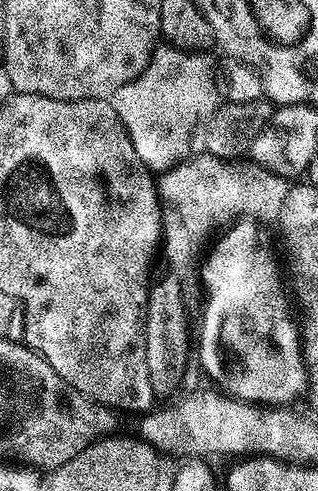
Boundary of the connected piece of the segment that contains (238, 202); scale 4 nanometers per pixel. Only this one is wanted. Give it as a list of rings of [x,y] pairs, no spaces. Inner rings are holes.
[[[198,153],[165,171],[156,184],[162,214],[162,254],[165,254],[170,265],[169,273],[180,284],[182,300],[187,304],[203,297],[200,265],[207,249],[206,242],[214,228],[237,218],[260,222],[277,219],[280,204],[290,187],[287,179],[254,163]]]

